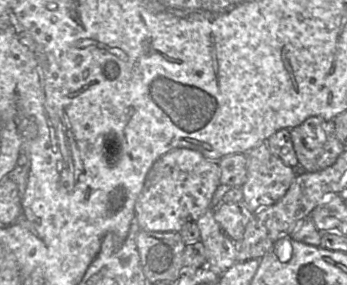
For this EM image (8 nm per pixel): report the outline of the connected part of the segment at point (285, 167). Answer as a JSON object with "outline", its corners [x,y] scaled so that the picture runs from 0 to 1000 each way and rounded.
{"outline":[[[767,498],[712,533],[709,547],[712,621],[695,660],[700,667],[700,702],[718,737],[732,747],[749,730],[778,723],[804,705],[830,670],[859,596],[793,544]]]}

